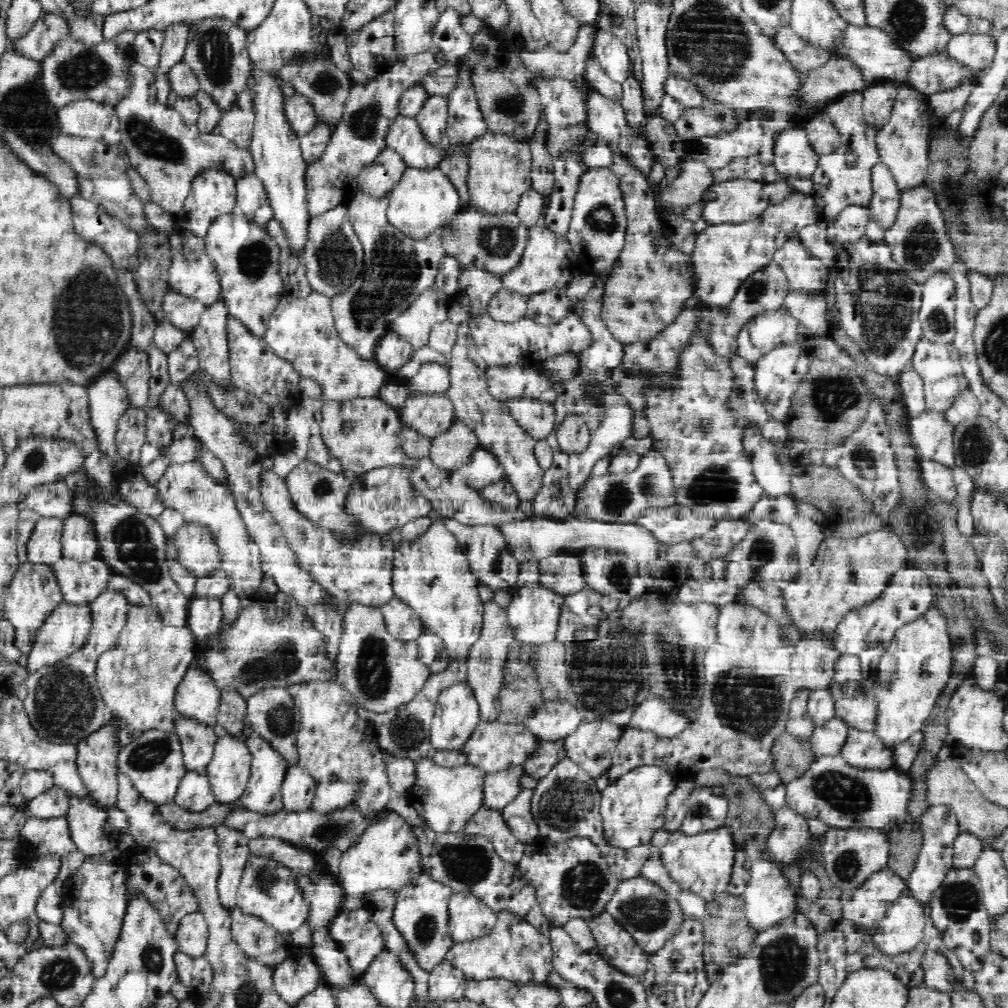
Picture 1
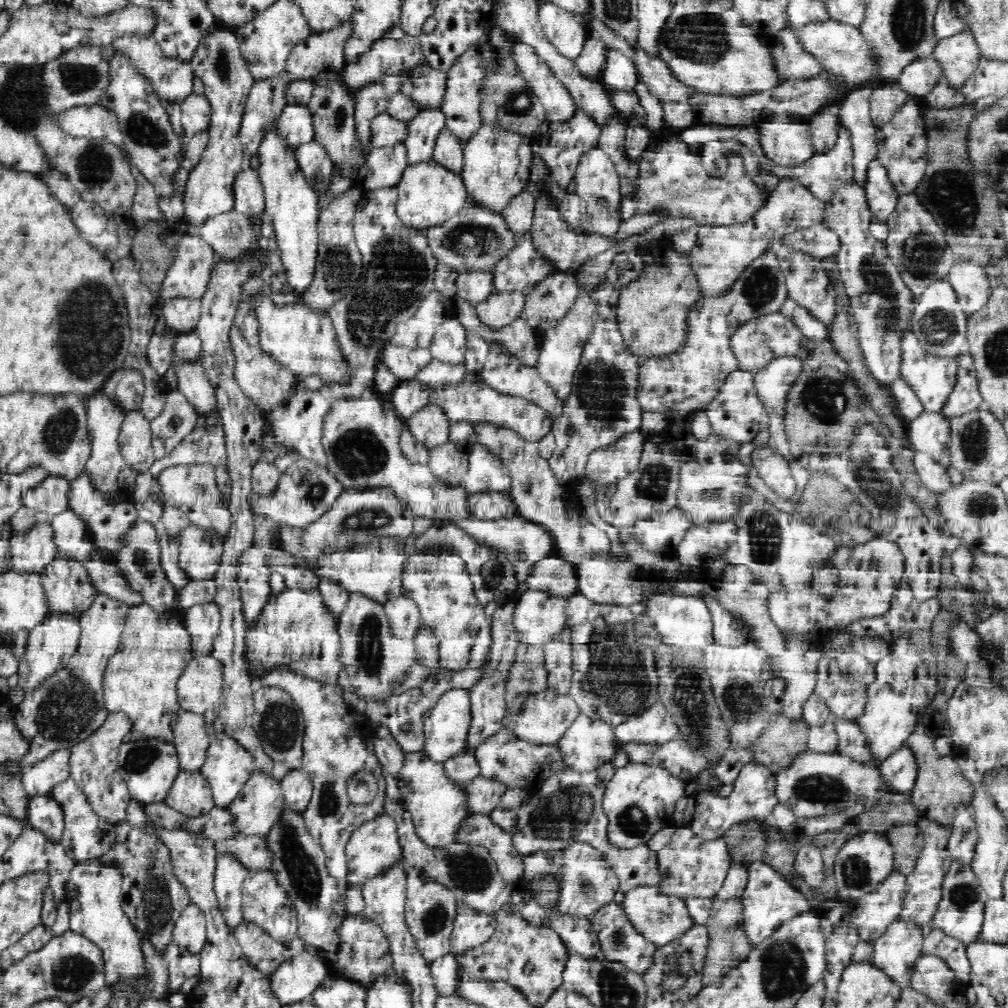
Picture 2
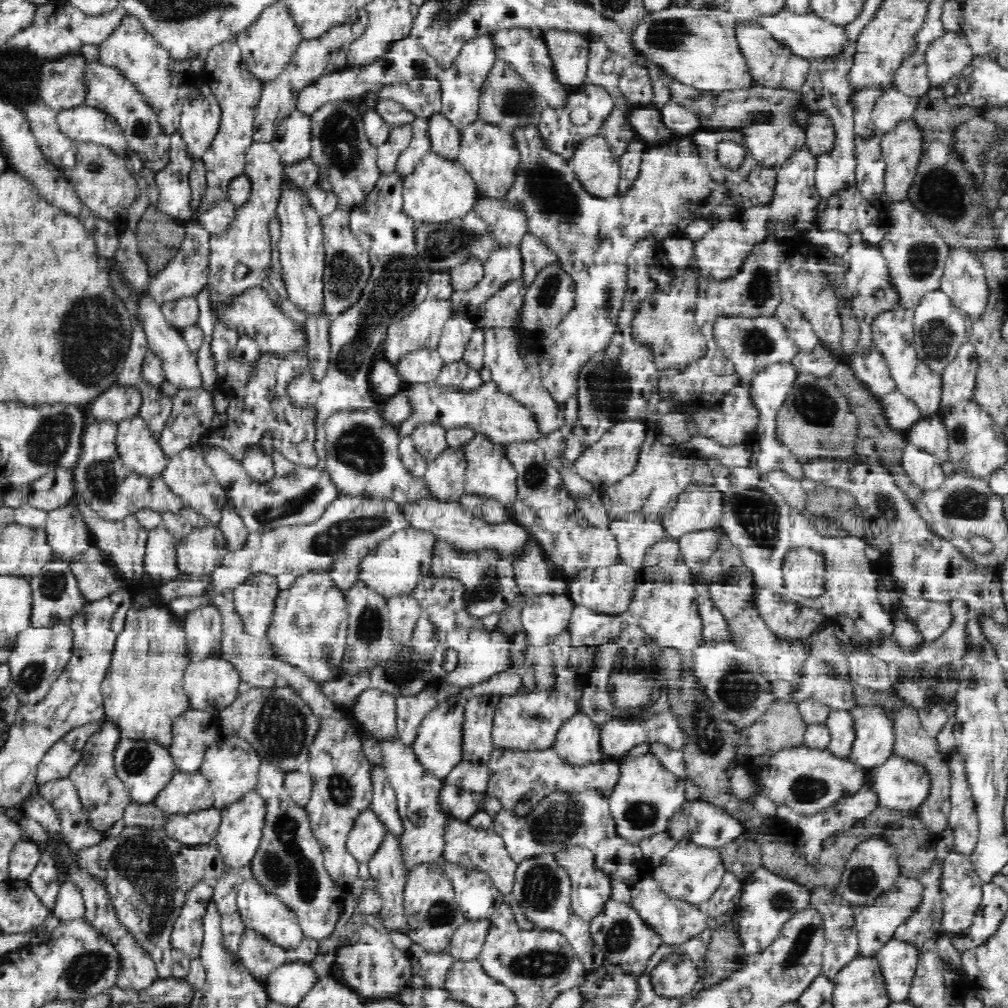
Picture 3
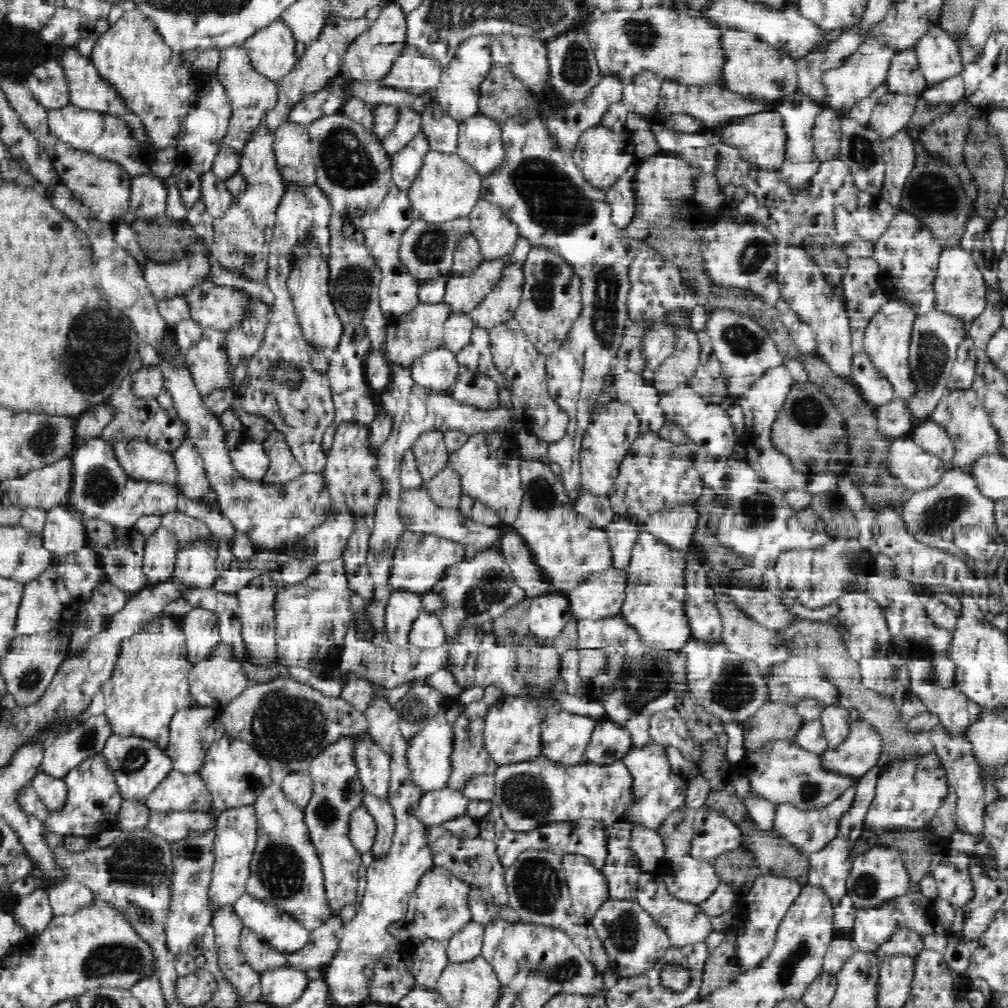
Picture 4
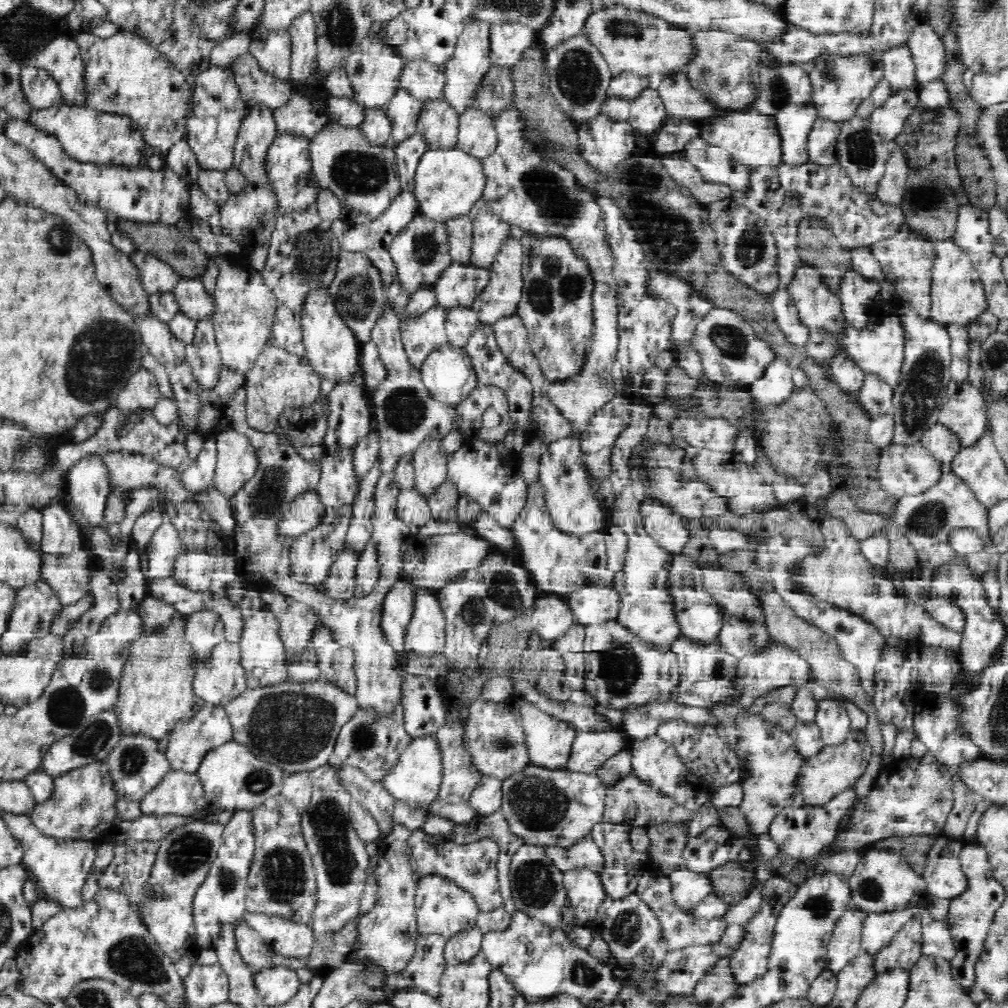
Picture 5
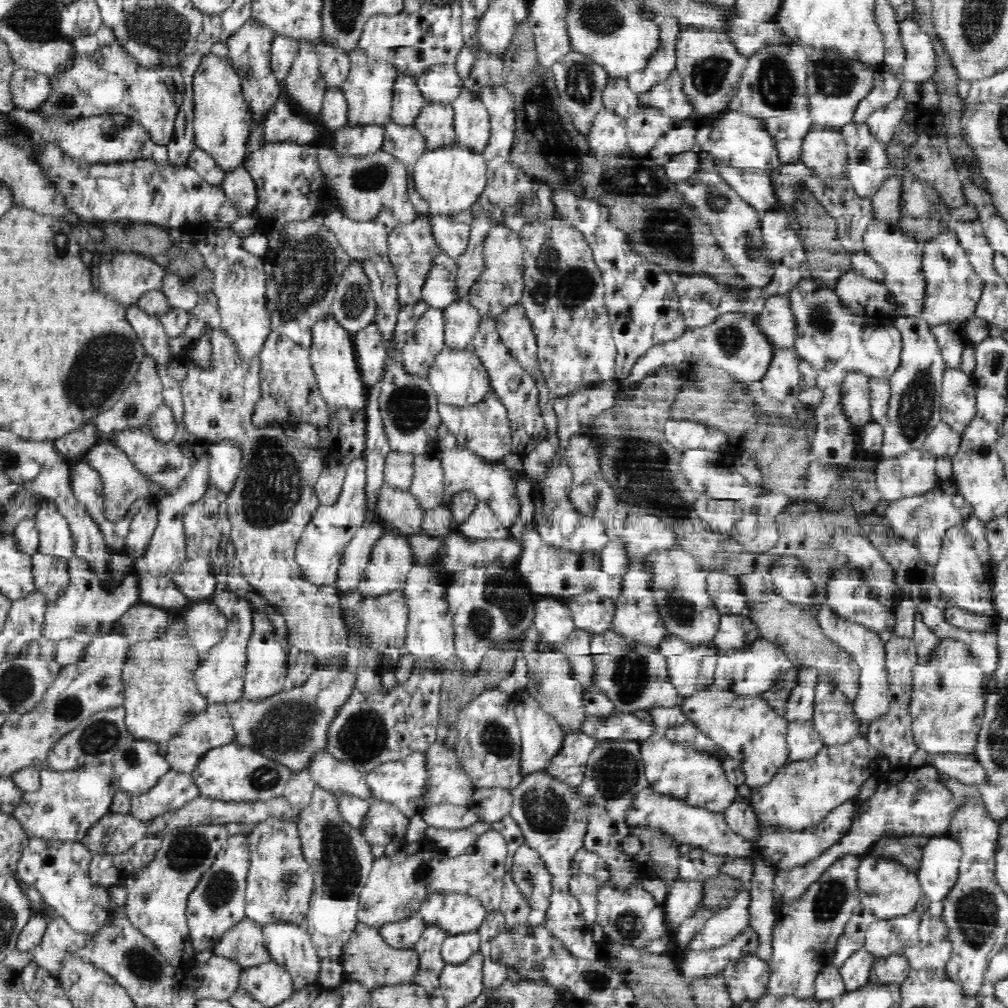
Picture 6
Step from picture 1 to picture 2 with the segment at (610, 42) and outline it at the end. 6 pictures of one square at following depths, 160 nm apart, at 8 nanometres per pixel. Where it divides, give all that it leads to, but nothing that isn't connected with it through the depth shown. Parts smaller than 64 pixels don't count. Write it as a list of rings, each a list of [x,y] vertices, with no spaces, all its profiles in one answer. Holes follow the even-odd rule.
[[[607,49],[607,66],[601,82],[608,84],[612,92],[635,93],[640,81],[638,70],[629,57]]]

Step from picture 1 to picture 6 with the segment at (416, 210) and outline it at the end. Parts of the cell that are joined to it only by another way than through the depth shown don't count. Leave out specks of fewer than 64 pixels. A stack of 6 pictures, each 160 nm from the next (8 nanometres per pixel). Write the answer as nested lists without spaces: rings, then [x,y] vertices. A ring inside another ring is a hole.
[[[456,142],[427,150],[417,161],[413,173],[416,190],[429,204],[429,213],[457,215],[469,212],[484,193],[487,181],[487,163],[484,156]]]

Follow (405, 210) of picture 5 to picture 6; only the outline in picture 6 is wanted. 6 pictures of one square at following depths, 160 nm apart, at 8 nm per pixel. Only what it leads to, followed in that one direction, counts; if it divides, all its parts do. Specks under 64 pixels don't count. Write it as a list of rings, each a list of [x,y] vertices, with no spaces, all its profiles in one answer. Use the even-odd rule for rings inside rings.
[[[334,210],[324,217],[323,221],[339,242],[342,250],[355,262],[360,262],[364,257],[370,255],[386,255],[388,234],[398,225],[390,212],[378,213],[374,221],[358,222],[346,216],[342,210]]]

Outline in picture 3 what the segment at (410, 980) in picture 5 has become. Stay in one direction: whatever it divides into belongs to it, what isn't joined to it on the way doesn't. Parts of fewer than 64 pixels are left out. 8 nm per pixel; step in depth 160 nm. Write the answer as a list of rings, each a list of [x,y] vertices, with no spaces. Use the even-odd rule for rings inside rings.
[[[413,942],[407,950],[413,972],[424,979],[424,985],[430,989],[445,989],[447,970],[455,961],[447,951],[426,951],[422,945]]]

